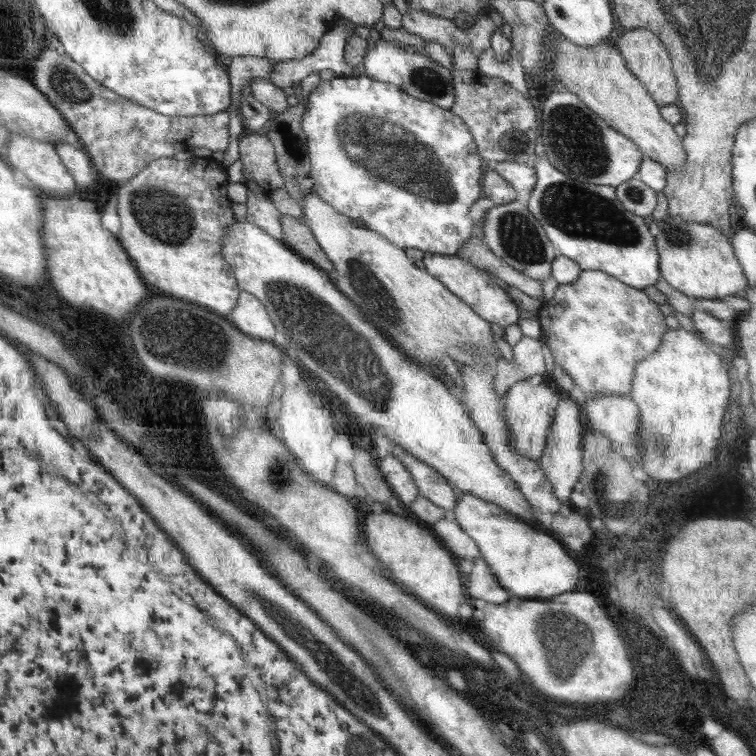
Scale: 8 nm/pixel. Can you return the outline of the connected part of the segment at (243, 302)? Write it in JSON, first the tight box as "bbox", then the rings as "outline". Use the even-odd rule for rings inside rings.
{"bbox":[226,291,278,341],"outline":[[[248,291],[239,294],[238,304],[226,318],[228,322],[236,322],[236,327],[248,336],[265,341],[276,340],[278,337],[278,330],[273,320],[270,320],[265,306]]]}

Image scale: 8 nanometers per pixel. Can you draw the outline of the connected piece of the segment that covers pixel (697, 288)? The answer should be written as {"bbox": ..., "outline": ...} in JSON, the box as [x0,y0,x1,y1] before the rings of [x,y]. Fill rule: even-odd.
{"bbox":[655,215,748,299],"outline":[[[666,215],[664,219],[655,221],[658,226],[658,234],[655,236],[656,245],[660,254],[659,270],[663,280],[666,280],[670,286],[676,288],[690,298],[705,298],[705,299],[718,299],[723,296],[738,296],[736,292],[746,290],[748,286],[747,276],[742,272],[740,264],[732,252],[730,246],[729,236],[724,236],[721,230],[715,226],[694,222],[685,221],[682,217]]]}

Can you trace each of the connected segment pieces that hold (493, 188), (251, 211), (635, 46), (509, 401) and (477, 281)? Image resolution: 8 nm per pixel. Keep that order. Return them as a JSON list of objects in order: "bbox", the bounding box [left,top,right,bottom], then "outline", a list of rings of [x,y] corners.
[{"bbox":[475,167,517,209],"outline":[[[492,167],[487,170],[483,178],[484,193],[475,202],[478,209],[489,209],[499,204],[504,204],[516,200],[517,191],[506,182]]]},{"bbox":[245,183,283,240],"outline":[[[245,183],[247,186],[247,221],[259,226],[266,234],[282,240],[283,230],[279,216],[281,212],[271,202],[269,193],[256,183]]]},{"bbox":[613,29,679,106],"outline":[[[625,29],[617,35],[613,43],[626,60],[632,74],[635,74],[636,78],[644,83],[647,90],[662,106],[674,105],[674,102],[678,102],[679,83],[678,79],[674,78],[674,64],[671,62],[666,44],[657,34],[648,29]]]},{"bbox":[503,378,560,462],"outline":[[[530,378],[516,381],[507,390],[503,402],[506,403],[506,419],[508,428],[511,430],[511,445],[524,458],[539,462],[539,459],[544,456],[547,448],[547,436],[560,401],[558,388],[554,388],[554,384],[542,382],[542,384],[534,386],[534,384],[530,384]]]},{"bbox":[423,253,518,328],"outline":[[[425,253],[423,261],[424,268],[427,271],[435,275],[440,282],[444,283],[444,286],[449,287],[464,302],[467,302],[472,307],[472,310],[476,311],[476,314],[487,319],[491,324],[506,328],[508,324],[516,324],[518,322],[518,308],[512,304],[510,296],[496,284],[485,270],[474,266],[457,254],[448,256],[445,254]]]}]

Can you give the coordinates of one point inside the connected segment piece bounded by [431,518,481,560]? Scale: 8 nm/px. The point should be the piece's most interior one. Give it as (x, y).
(453, 536)

